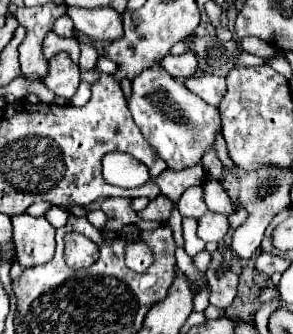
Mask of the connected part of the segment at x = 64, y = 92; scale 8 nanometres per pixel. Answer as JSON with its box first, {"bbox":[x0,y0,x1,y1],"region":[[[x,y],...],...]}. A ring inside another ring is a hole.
{"bbox":[43,52,79,98],"region":[[[59,52],[49,60],[49,72],[43,84],[61,98],[71,98],[79,86],[79,66],[69,58],[67,52]]]}

